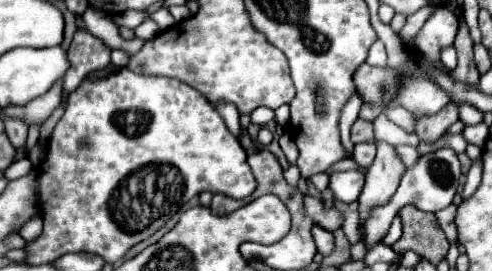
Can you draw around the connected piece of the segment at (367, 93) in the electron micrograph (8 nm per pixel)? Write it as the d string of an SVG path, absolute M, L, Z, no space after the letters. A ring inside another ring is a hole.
M363 63L355 73L355 87L363 103L389 109L397 105L397 93L403 85L403 71L393 67L371 67Z

